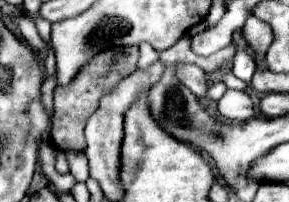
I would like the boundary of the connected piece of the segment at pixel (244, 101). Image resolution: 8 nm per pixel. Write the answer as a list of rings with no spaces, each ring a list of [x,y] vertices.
[[[227,90],[223,94],[223,98],[217,102],[219,114],[229,118],[229,120],[249,120],[255,116],[253,106],[251,106],[251,98],[245,92],[239,90]]]

